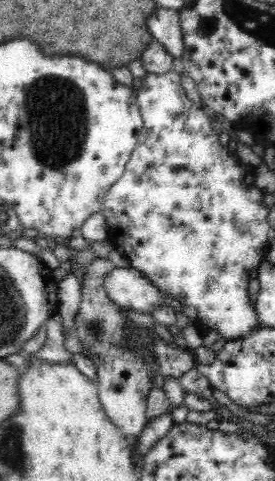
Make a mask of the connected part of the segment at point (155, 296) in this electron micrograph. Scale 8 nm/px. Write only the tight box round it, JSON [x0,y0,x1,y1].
[105,267,165,315]

